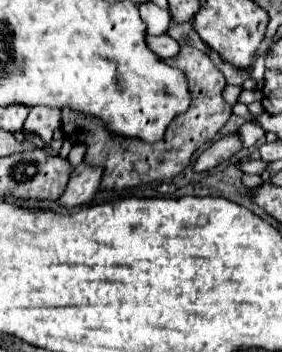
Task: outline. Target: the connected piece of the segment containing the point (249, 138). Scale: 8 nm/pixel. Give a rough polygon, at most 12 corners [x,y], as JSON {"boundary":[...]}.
{"boundary":[[256,120],[246,122],[238,132],[244,146],[264,136]]}

